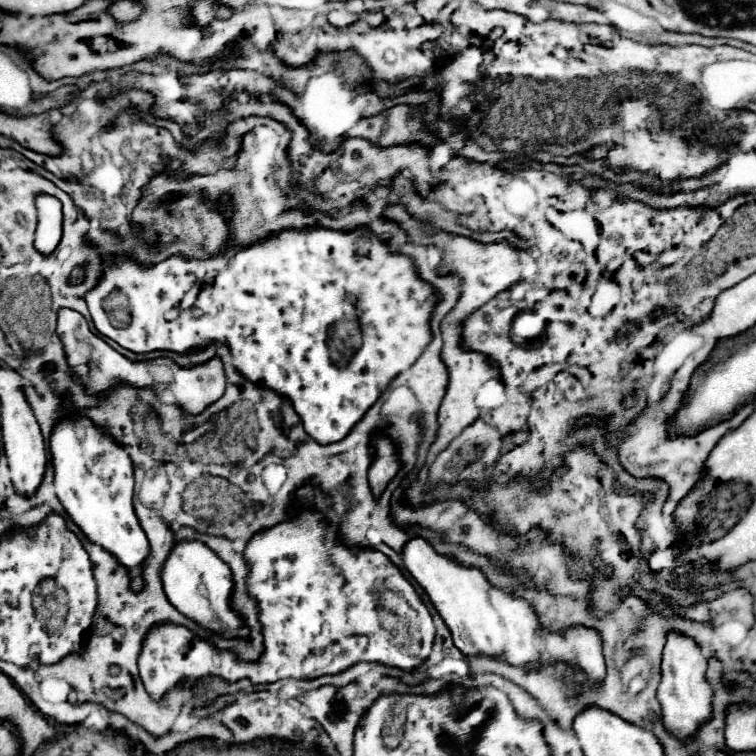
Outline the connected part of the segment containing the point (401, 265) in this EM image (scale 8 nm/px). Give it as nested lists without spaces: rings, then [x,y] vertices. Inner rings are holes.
[[[321,225],[283,229],[277,235],[273,233],[247,247],[239,247],[229,239],[225,249],[209,259],[173,255],[161,263],[145,265],[133,255],[117,255],[113,259],[103,257],[99,283],[85,293],[97,331],[129,351],[147,353],[169,349],[183,353],[193,347],[205,347],[209,341],[227,343],[237,371],[249,381],[289,397],[303,419],[305,431],[323,445],[341,441],[387,389],[389,381],[409,369],[425,351],[425,345],[433,339],[431,315],[437,299],[437,289],[419,275],[417,265],[409,255],[393,251],[389,243],[379,237],[373,237],[373,257],[361,255],[353,241],[353,231],[325,229]],[[195,285],[199,293],[193,305],[183,309],[181,301]],[[115,291],[123,295],[121,309],[105,303]],[[347,297],[353,297],[355,309],[347,309]],[[195,309],[201,311],[199,317],[193,317]],[[351,313],[359,317],[363,345],[345,367],[337,367],[327,349],[325,331],[333,321]]]

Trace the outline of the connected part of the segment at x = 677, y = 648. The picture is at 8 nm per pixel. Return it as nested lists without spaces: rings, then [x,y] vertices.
[[[669,631],[665,637],[663,659],[661,659],[661,685],[657,689],[657,699],[663,709],[665,727],[679,739],[687,739],[695,729],[711,719],[711,701],[713,689],[705,679],[707,657],[695,639],[685,637],[683,633]]]

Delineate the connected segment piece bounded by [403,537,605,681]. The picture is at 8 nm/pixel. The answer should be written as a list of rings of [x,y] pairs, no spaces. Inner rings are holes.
[[[413,537],[405,543],[403,547],[403,561],[409,573],[415,577],[415,581],[427,591],[431,603],[447,623],[453,643],[457,649],[461,649],[463,655],[493,655],[493,657],[503,657],[511,665],[523,665],[535,669],[539,663],[551,663],[551,661],[567,661],[573,663],[581,669],[585,669],[587,677],[591,681],[599,681],[605,677],[605,663],[603,663],[603,653],[601,653],[601,635],[597,629],[587,627],[587,625],[575,625],[563,631],[545,631],[539,623],[539,617],[535,609],[519,595],[507,593],[501,587],[495,587],[487,581],[483,571],[479,567],[465,567],[453,557],[447,557],[443,553],[437,553],[433,545],[423,539],[423,537]]]

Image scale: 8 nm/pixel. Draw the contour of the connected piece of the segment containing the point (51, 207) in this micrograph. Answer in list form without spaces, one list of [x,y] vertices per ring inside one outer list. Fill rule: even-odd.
[[[39,193],[35,197],[35,207],[39,211],[35,249],[41,255],[51,255],[63,237],[63,205],[57,197]]]

